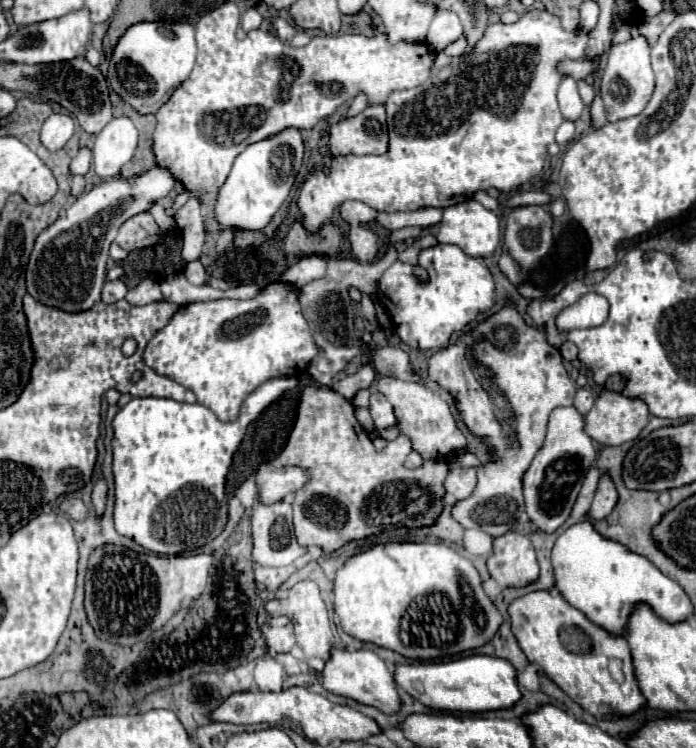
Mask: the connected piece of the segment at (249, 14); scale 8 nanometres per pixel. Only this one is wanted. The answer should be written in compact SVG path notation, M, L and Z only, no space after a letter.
M255 7L247 9L247 11L243 13L243 17L241 17L241 27L243 27L243 31L259 29L259 27L261 27L261 23L263 23L263 15L261 15Z

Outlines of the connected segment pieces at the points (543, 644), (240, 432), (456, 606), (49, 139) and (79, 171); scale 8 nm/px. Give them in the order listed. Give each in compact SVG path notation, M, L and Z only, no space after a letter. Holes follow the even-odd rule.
M555 587L549 591L531 591L511 601L507 613L511 617L513 635L527 659L537 663L545 675L551 677L587 713L599 717L601 703L609 705L613 715L631 715L645 705L633 675L631 653L625 637L611 635L603 627L591 623L585 613L569 605ZM611 657L623 661L623 683L617 683L607 669L607 659Z
M295 377L271 379L257 387L241 405L235 421L221 421L213 411L199 403L179 403L173 399L131 399L113 417L113 477L115 477L115 529L119 535L133 539L147 551L159 555L177 555L203 547L213 541L227 523L225 477L231 467L233 453L243 441L247 425L283 391L297 387Z
M385 543L349 557L333 581L335 613L345 633L351 637L393 649L409 659L445 659L467 649L485 645L499 625L501 613L481 587L481 577L473 563L445 543Z
M53 113L45 119L43 127L41 127L41 143L45 145L45 149L49 149L51 153L61 149L71 135L75 133L75 123L69 115L61 115L61 113Z
M87 147L79 149L77 157L71 161L69 165L69 171L71 175L85 175L89 171L89 163L91 163L91 151Z

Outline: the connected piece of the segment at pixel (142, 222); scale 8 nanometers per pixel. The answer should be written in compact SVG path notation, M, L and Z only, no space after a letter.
M145 211L145 213L133 215L131 219L127 219L121 225L121 229L115 237L115 243L127 251L133 251L133 249L155 245L159 241L159 237L161 237L159 225L155 223L153 215L149 211Z

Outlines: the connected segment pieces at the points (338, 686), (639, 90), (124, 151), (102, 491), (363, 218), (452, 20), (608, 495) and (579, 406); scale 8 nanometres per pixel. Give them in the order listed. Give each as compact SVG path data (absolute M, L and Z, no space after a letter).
M333 647L331 653L329 653L329 659L325 661L323 671L319 671L319 681L327 691L331 691L335 695L351 697L351 699L355 699L359 703L365 703L365 705L373 705L373 707L381 709L383 713L387 713L387 715L399 711L401 699L397 695L397 685L393 681L393 673L369 649L351 651L351 649Z
M635 37L625 43L613 45L601 69L601 99L605 103L605 115L609 123L639 115L653 95L655 77L649 61L649 43L645 37Z
M129 117L111 119L95 139L95 147L93 147L93 169L95 169L95 173L101 179L113 179L116 175L123 177L121 171L127 169L127 165L131 163L131 157L135 157L137 139L139 139L139 131Z
M97 479L95 485L93 485L93 493L91 493L91 499L93 499L93 507L95 507L95 513L101 515L105 511L105 499L107 499L107 483L103 479Z
M345 201L339 207L341 217L349 223L349 225L365 225L377 219L377 211L371 209L369 205L361 203L361 201Z
M437 11L435 19L429 25L427 45L435 51L441 51L453 41L457 41L461 35L463 35L461 19L453 11Z
M603 475L599 479L599 489L597 489L595 499L591 503L591 509L589 509L591 519L599 521L599 519L607 517L611 513L611 509L615 507L615 503L617 503L617 491L615 491L611 479L607 475Z
M577 389L577 395L575 395L575 401L573 401L573 407L581 413L581 415L585 415L591 407L593 407L593 395L591 395L591 391L589 389Z

